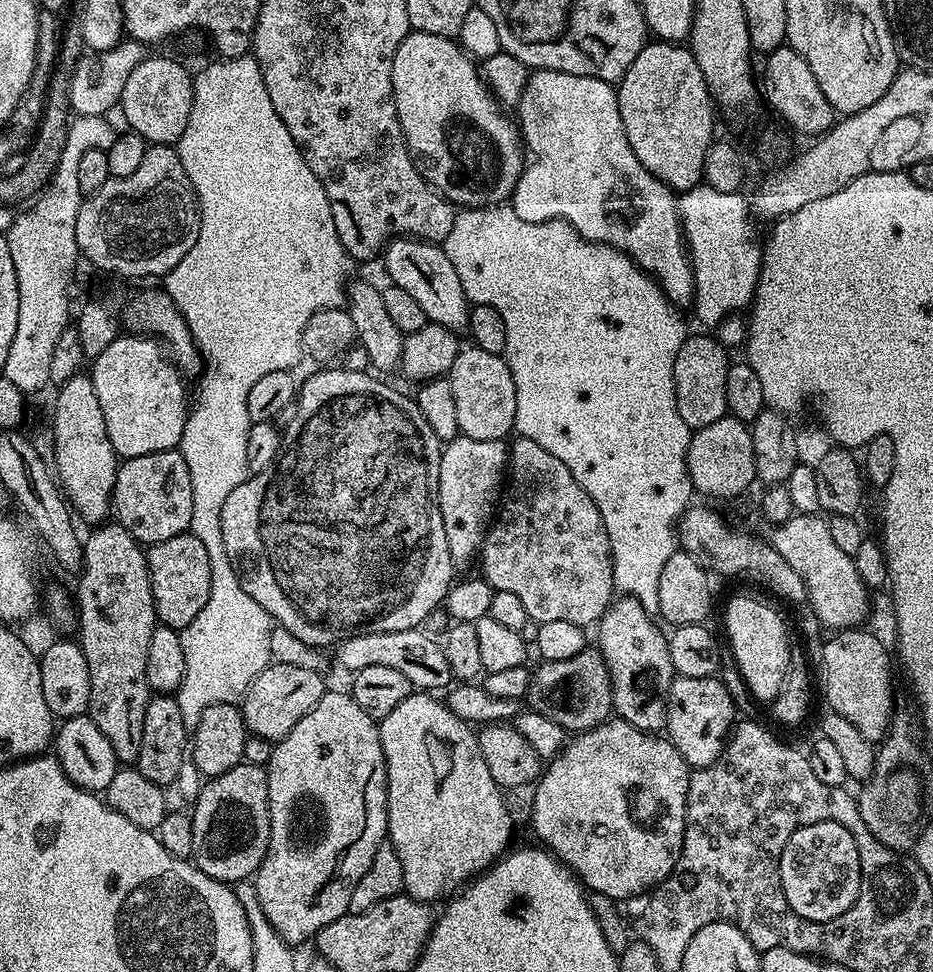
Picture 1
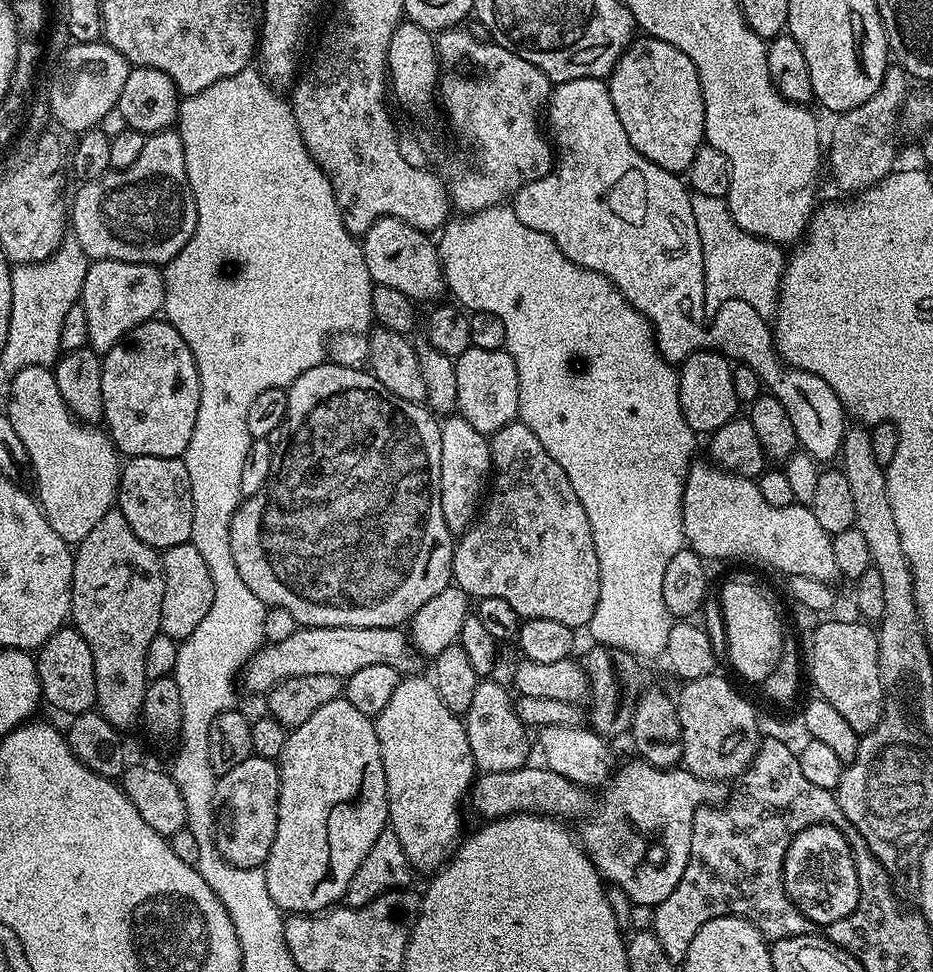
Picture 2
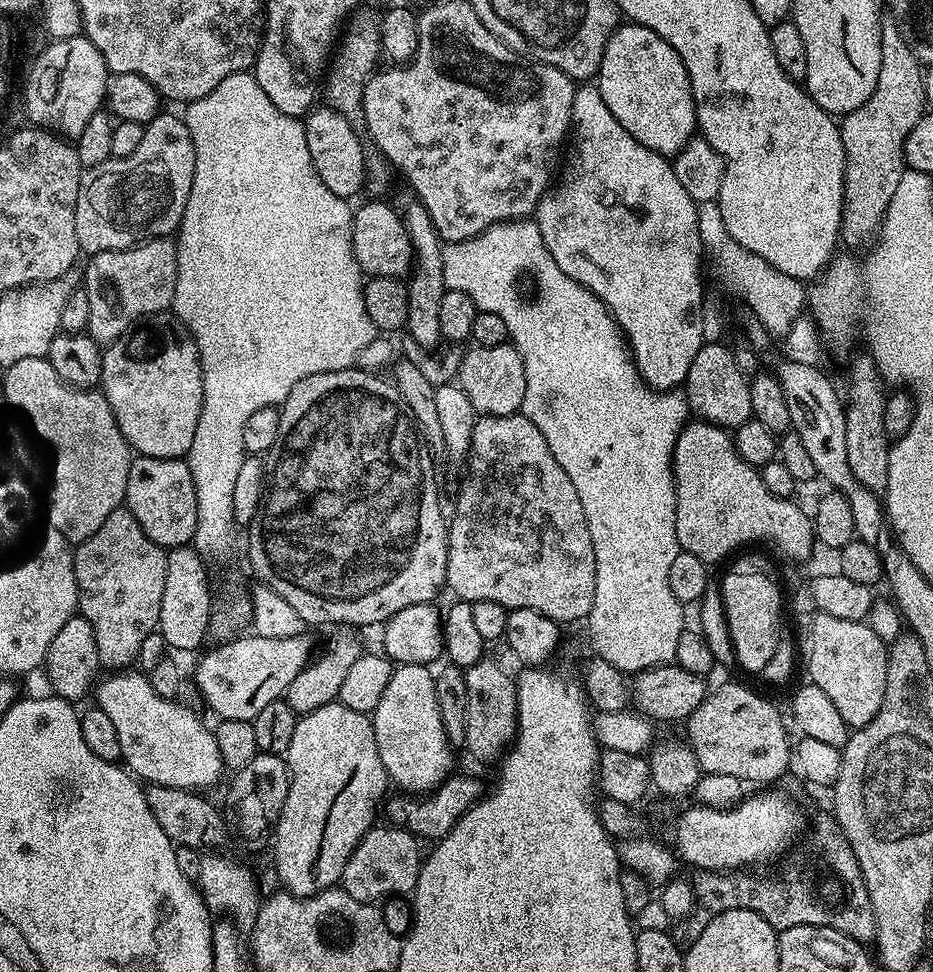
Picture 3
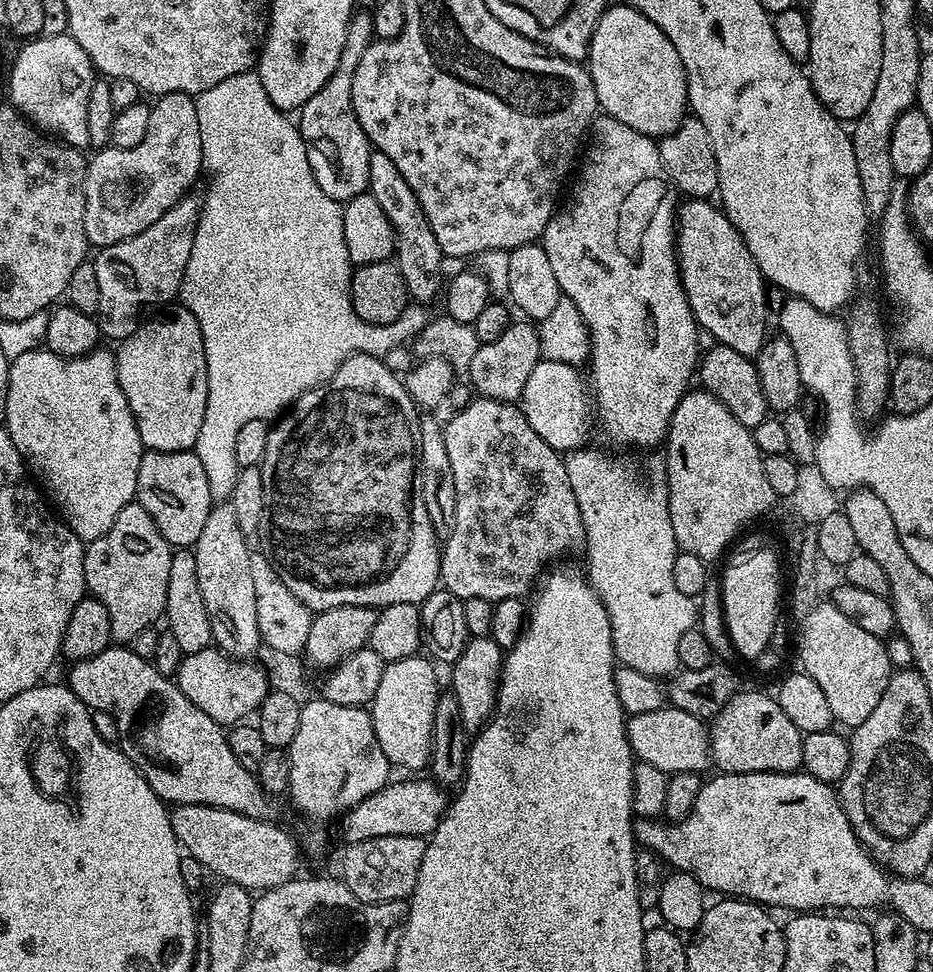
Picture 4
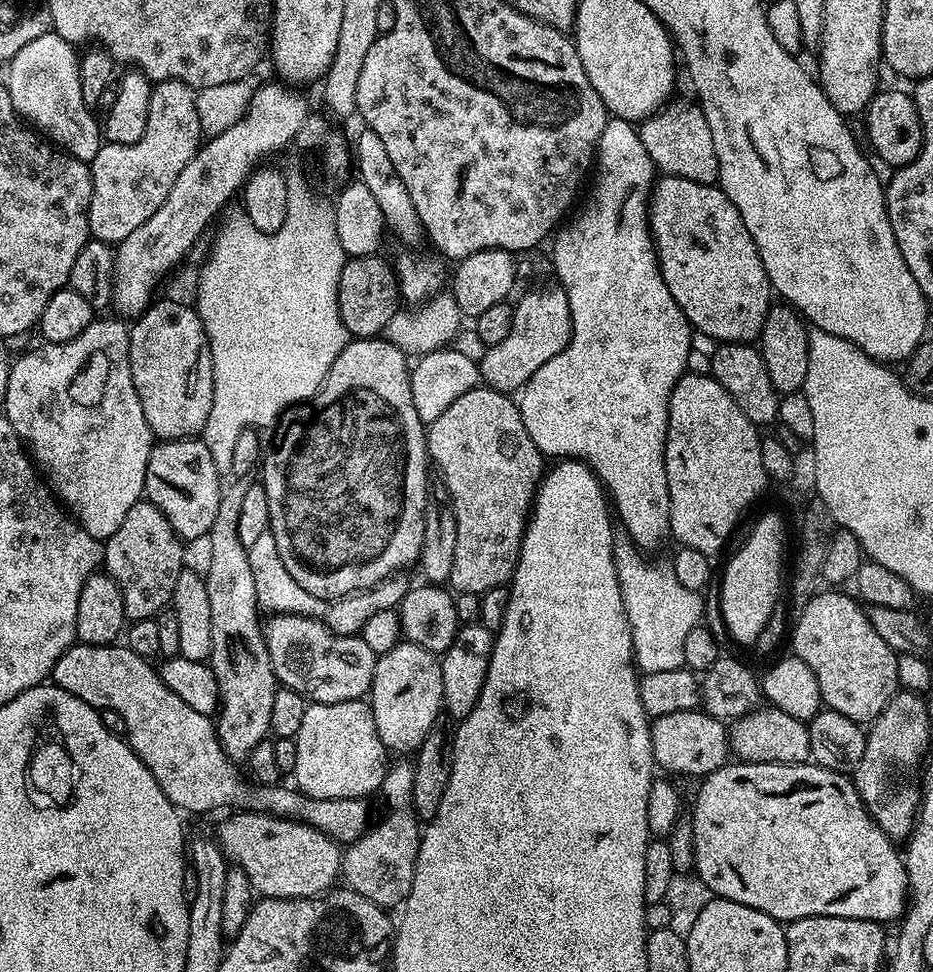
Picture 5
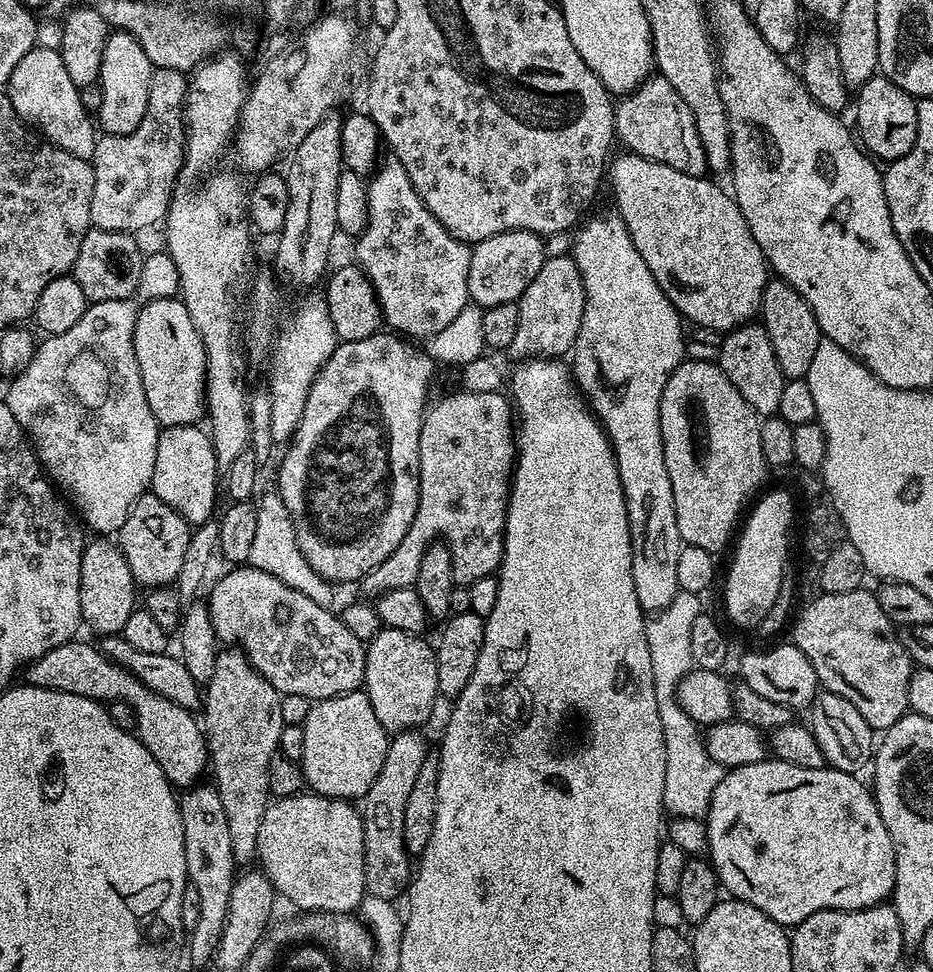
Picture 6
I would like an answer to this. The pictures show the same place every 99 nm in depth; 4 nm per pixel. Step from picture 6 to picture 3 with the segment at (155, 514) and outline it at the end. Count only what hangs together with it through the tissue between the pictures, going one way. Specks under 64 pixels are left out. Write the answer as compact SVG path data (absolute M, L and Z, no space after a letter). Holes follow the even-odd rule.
M121 506L102 522L102 527L90 538L86 538L74 548L74 568L76 570L76 585L80 591L79 615L94 626L98 642L98 658L100 667L104 670L124 670L136 664L138 650L142 650L142 642L157 631L162 610L162 592L166 590L165 549L159 548L148 537L146 530L138 526L138 518L128 507Z

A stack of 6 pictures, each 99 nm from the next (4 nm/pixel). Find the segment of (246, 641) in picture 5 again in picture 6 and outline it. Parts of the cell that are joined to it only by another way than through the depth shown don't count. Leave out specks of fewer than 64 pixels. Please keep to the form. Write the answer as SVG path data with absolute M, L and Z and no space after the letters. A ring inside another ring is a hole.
M237 648L221 649L216 656L213 677L208 680L202 698L202 727L208 743L210 770L214 772L214 787L219 792L225 807L226 822L229 823L230 842L237 867L246 868L256 860L258 827L262 814L270 802L269 764L270 758L279 751L281 731L285 723L282 718L281 693L262 678L252 664Z

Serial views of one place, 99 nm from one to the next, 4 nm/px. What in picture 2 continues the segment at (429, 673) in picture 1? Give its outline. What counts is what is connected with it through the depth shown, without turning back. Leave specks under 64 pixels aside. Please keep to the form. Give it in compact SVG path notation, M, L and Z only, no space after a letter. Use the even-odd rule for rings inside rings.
M297 627L290 638L282 642L268 642L252 655L242 669L242 688L248 692L267 694L283 680L299 676L326 674L347 678L354 670L365 666L394 666L401 674L416 674L421 671L422 657L417 652L409 635L400 628L329 628Z

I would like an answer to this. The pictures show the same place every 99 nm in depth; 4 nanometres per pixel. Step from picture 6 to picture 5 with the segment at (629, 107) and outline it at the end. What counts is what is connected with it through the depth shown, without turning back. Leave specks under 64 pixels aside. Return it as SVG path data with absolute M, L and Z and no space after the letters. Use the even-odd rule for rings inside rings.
M673 99L647 119L639 121L638 131L642 138L642 146L646 146L646 154L650 154L653 164L663 175L686 178L699 184L716 184L720 179L720 171L718 154L714 154L714 134L710 134L710 122L706 122L706 114L699 103L689 100Z

